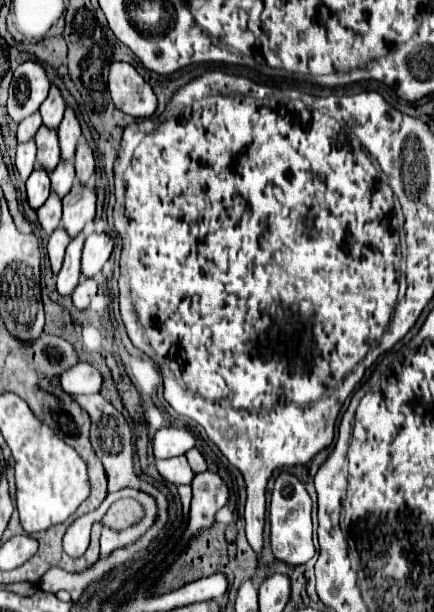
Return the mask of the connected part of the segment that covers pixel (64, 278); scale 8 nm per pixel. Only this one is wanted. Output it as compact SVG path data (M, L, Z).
M81 233L81 237L75 237L65 253L65 261L63 261L63 269L59 271L57 279L55 279L55 287L57 293L61 297L67 297L73 293L73 289L79 283L79 275L81 275L81 245L85 241L85 235Z

